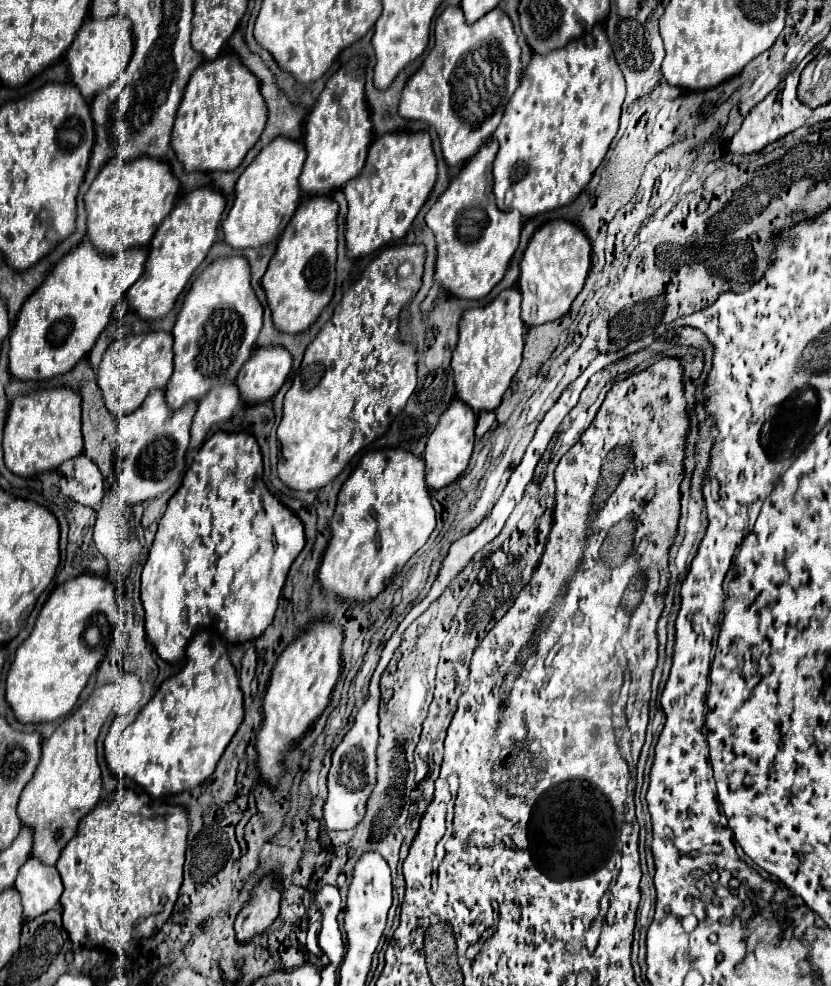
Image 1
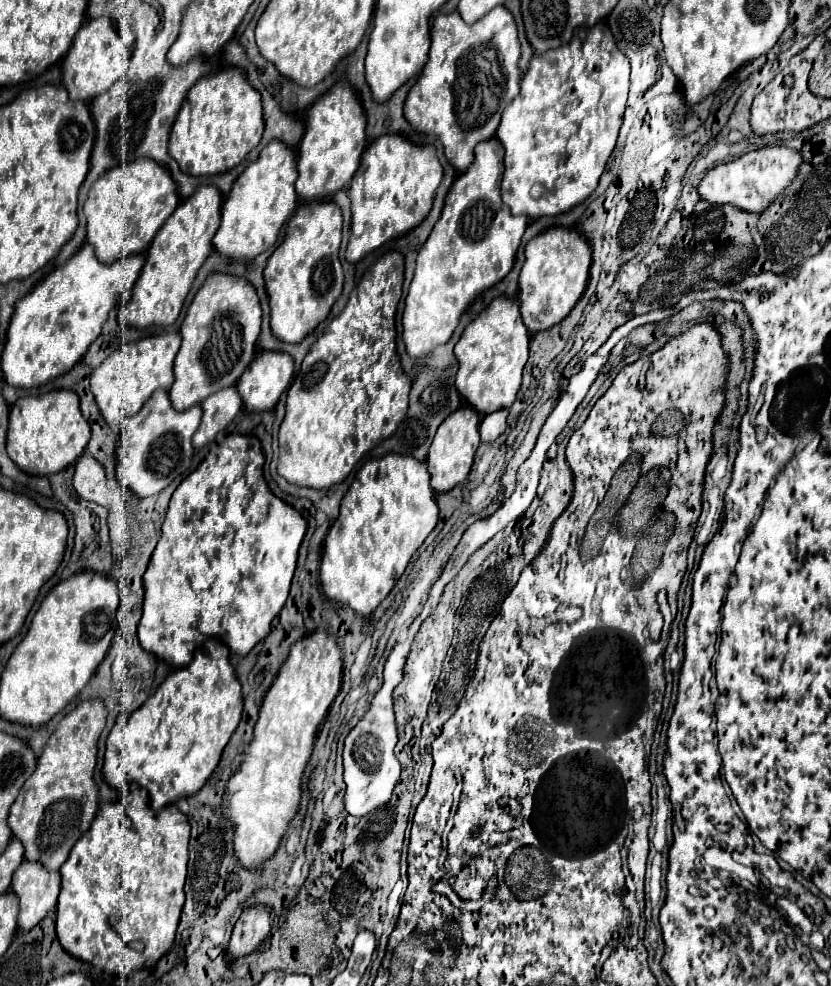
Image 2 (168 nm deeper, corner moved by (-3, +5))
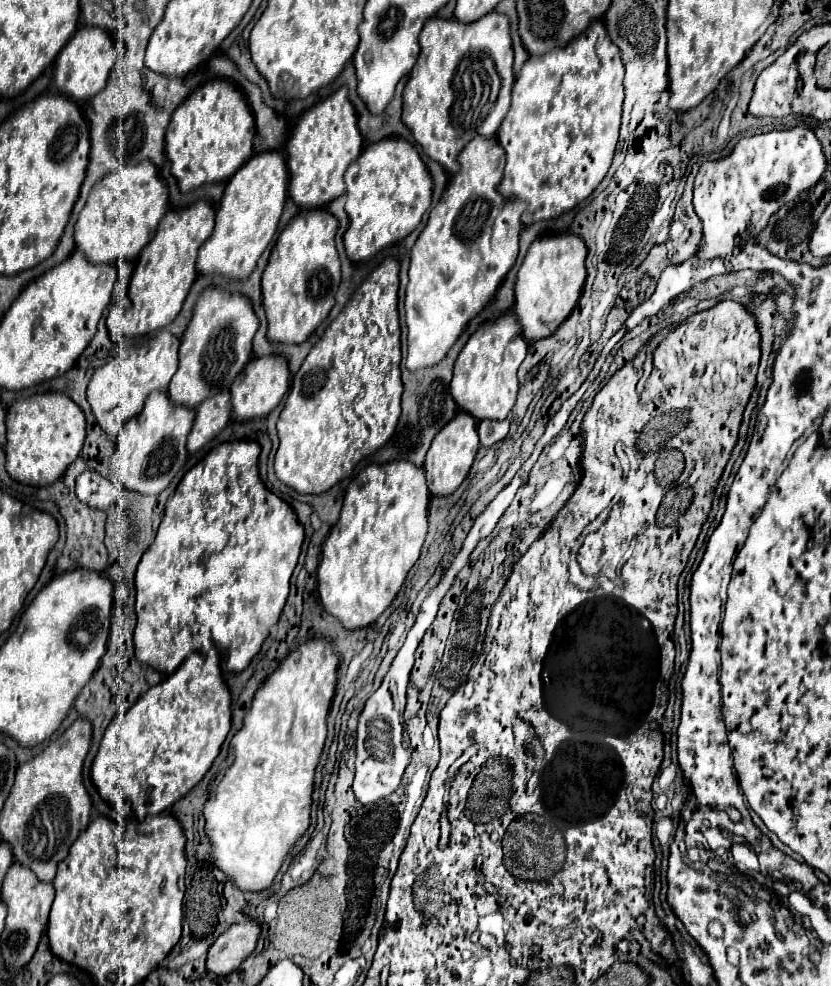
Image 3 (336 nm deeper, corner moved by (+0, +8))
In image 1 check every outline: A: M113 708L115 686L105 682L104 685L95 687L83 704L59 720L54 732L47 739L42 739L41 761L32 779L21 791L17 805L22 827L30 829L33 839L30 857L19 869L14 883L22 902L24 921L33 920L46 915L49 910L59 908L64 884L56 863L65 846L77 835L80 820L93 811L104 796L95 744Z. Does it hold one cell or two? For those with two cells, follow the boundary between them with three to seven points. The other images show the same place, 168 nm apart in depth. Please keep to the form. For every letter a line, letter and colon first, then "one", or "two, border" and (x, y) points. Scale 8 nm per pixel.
A: two, border (30, 857), (34, 856), (42, 863), (55, 865)

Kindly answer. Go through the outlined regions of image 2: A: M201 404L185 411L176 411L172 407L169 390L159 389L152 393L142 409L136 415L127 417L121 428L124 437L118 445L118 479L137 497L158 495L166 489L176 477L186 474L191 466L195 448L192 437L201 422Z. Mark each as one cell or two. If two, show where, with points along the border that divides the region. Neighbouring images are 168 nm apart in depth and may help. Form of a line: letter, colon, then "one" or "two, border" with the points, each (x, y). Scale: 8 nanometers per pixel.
A: one

